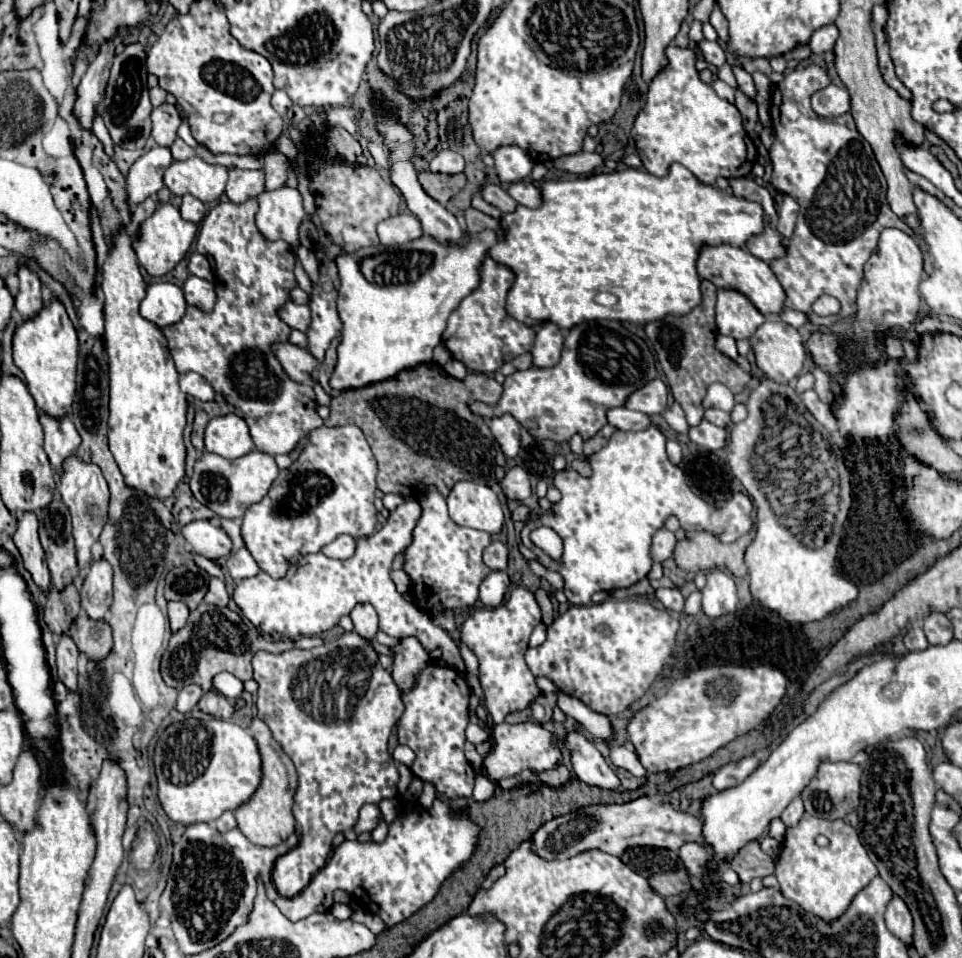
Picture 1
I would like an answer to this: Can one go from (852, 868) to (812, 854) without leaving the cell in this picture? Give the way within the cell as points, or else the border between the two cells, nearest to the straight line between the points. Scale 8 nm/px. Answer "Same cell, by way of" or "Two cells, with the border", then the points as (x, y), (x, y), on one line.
Same cell, by way of (840, 863)

